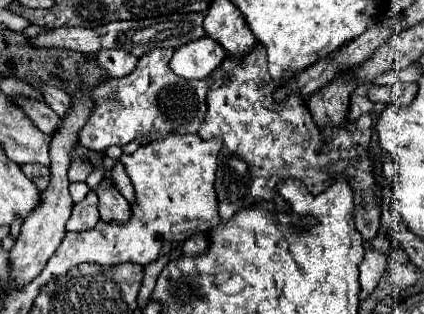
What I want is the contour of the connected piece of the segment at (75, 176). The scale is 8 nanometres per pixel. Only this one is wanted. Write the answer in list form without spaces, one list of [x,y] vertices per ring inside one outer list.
[[[73,162],[69,172],[67,172],[67,178],[69,182],[85,182],[85,178],[91,174],[91,166],[87,166],[87,162]]]

